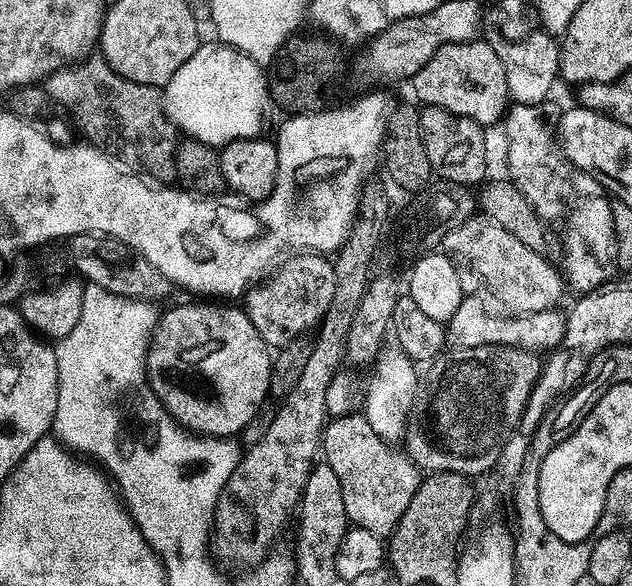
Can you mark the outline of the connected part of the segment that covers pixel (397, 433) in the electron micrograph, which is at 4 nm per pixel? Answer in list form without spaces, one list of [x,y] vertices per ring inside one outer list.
[[[391,325],[385,327],[385,339],[381,351],[373,363],[373,368],[375,368],[373,371],[375,378],[372,379],[371,385],[369,381],[365,389],[367,422],[382,441],[402,442],[408,431],[409,418],[417,404],[415,396],[419,393],[419,377],[415,374],[415,363],[411,357],[405,355],[404,348],[398,342],[397,333]]]

